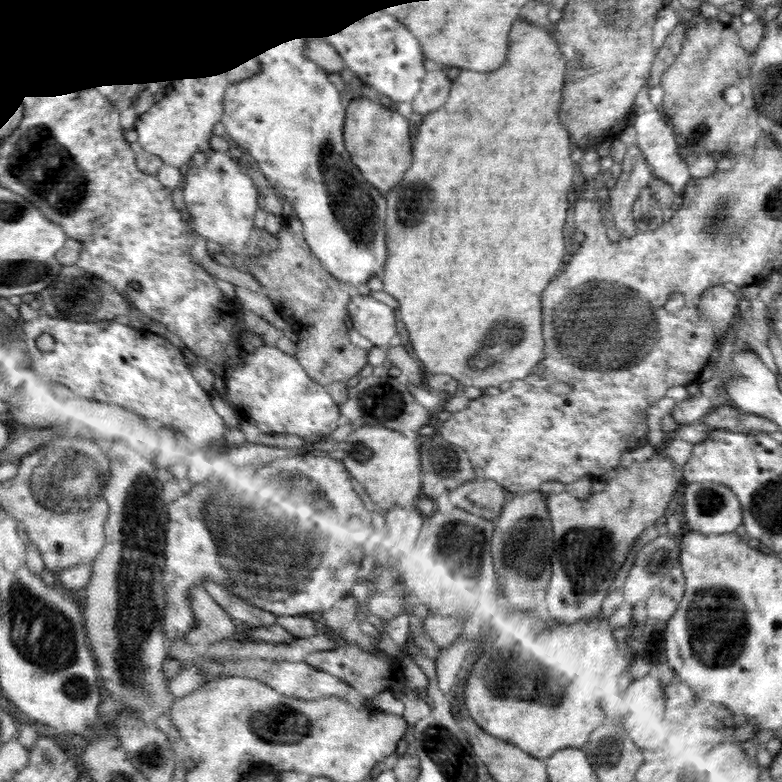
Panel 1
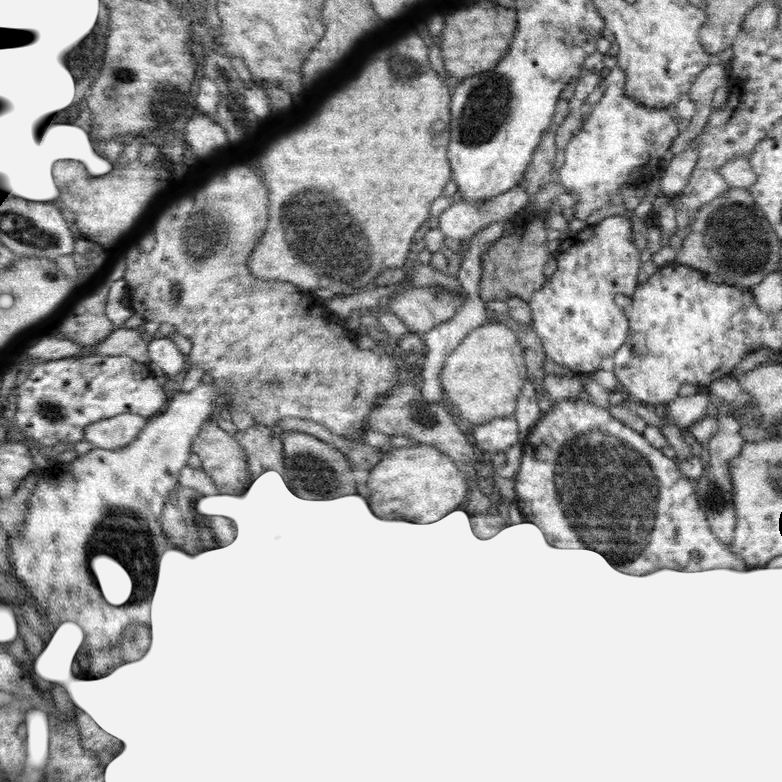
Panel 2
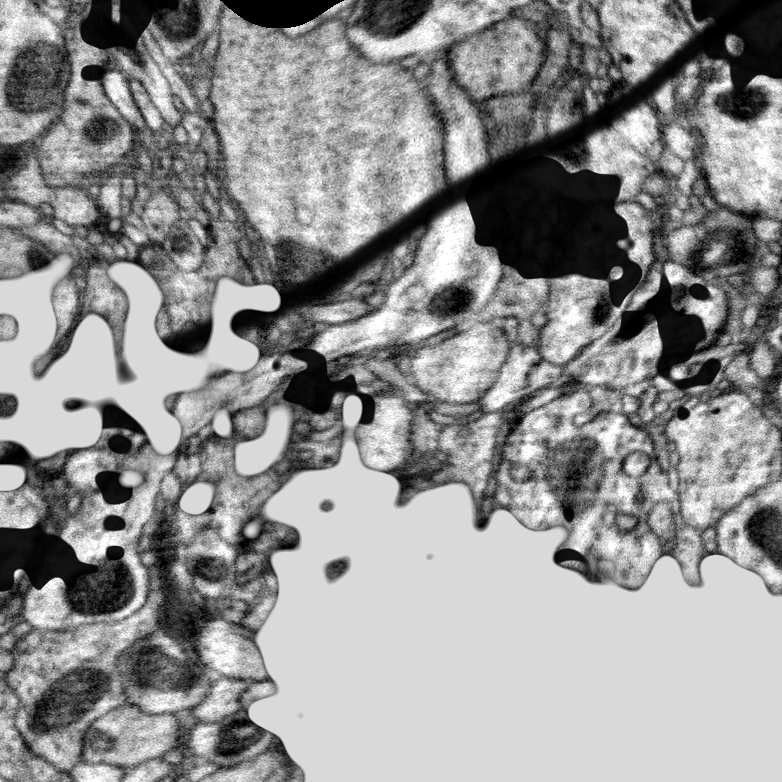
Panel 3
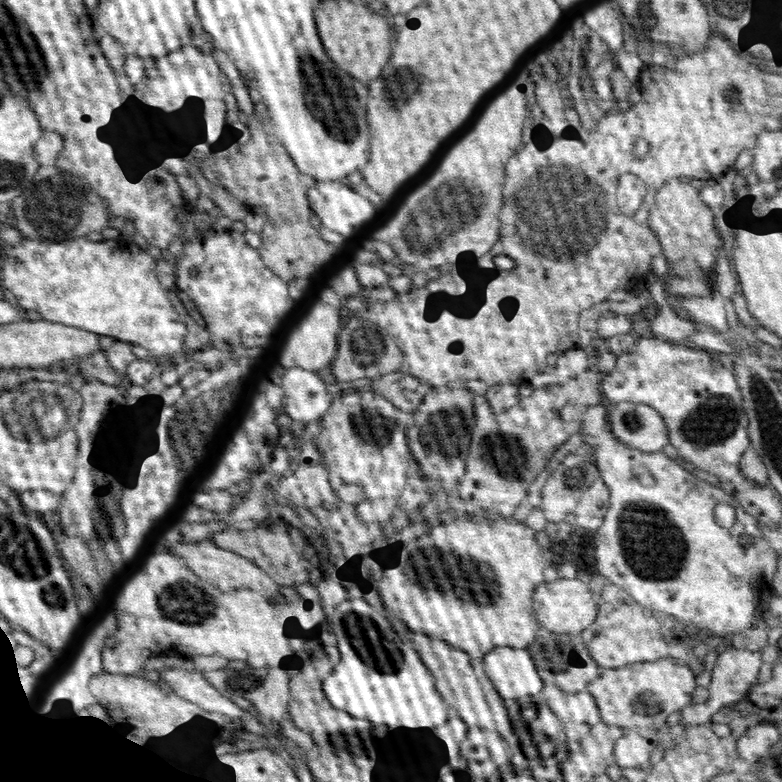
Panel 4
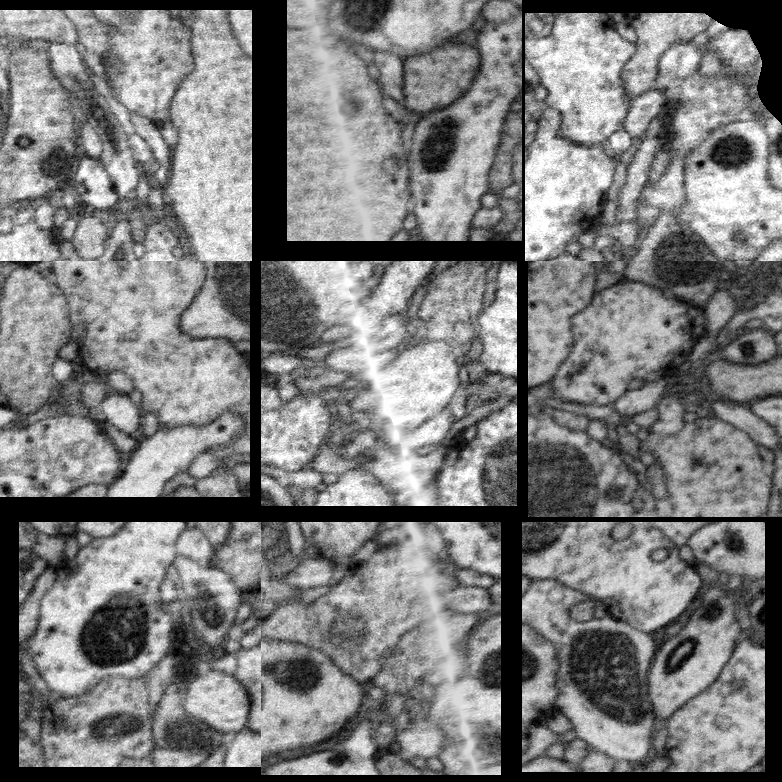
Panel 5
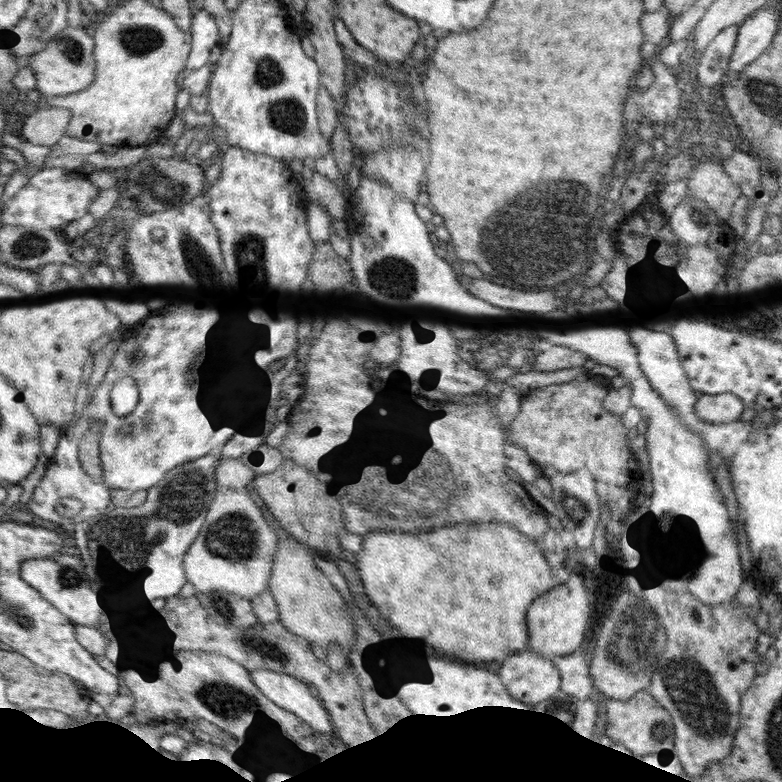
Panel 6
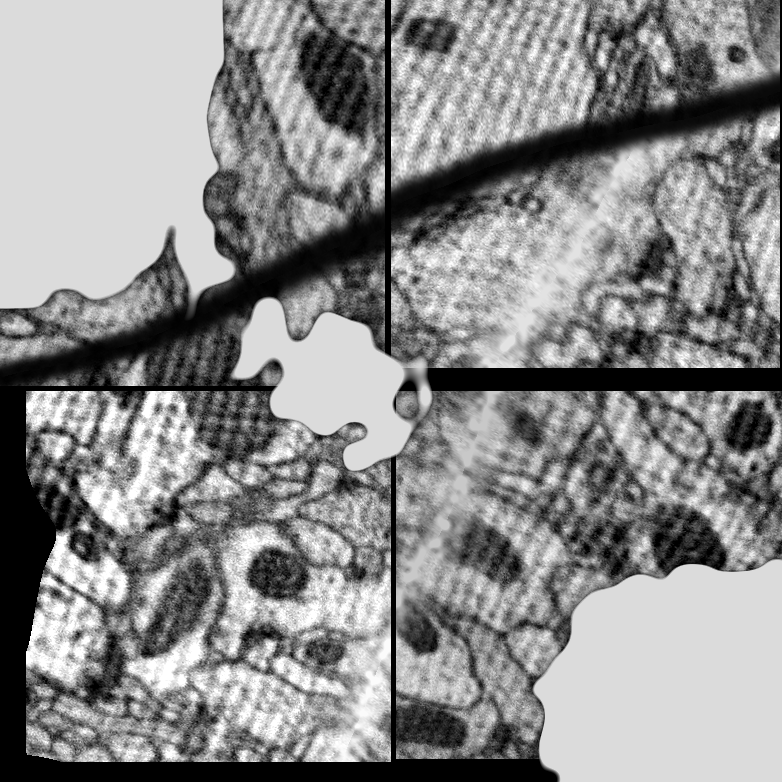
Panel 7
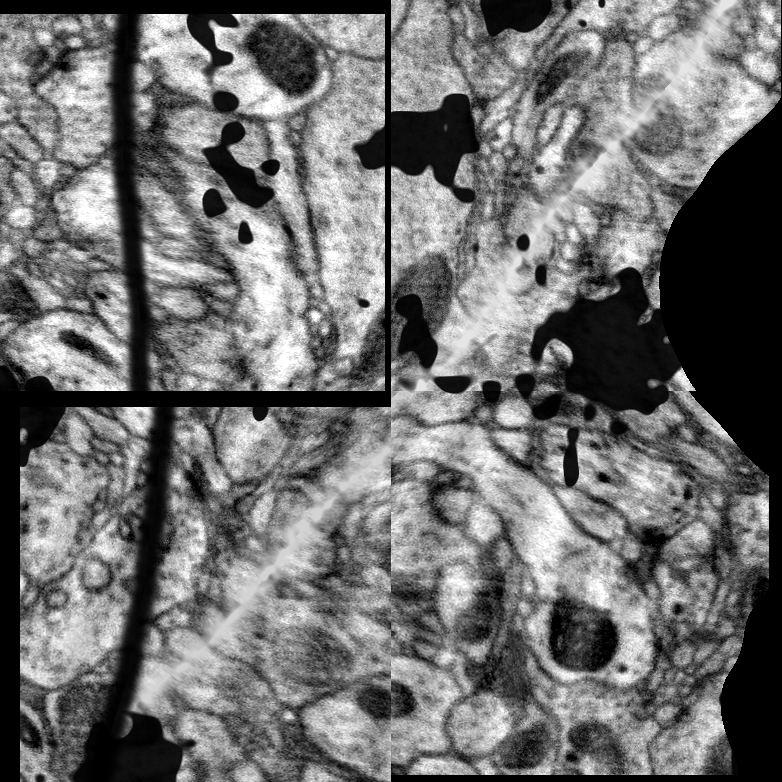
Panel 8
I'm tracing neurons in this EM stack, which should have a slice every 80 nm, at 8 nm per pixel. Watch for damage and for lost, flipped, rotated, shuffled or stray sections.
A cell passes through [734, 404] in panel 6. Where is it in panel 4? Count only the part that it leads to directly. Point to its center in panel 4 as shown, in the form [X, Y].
[634, 426]

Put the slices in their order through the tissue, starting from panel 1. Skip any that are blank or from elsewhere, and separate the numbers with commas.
1, 4, 7, 2, 5, 8, 3, 6

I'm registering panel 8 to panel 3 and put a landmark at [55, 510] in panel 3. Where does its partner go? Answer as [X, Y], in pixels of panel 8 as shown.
[633, 562]

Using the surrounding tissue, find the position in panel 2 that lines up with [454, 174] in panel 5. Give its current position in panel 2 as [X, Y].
[495, 148]

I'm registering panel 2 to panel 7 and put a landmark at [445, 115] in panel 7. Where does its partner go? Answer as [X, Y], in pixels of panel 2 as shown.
[395, 141]

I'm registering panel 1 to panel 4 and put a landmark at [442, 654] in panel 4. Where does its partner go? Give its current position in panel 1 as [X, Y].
[513, 763]

